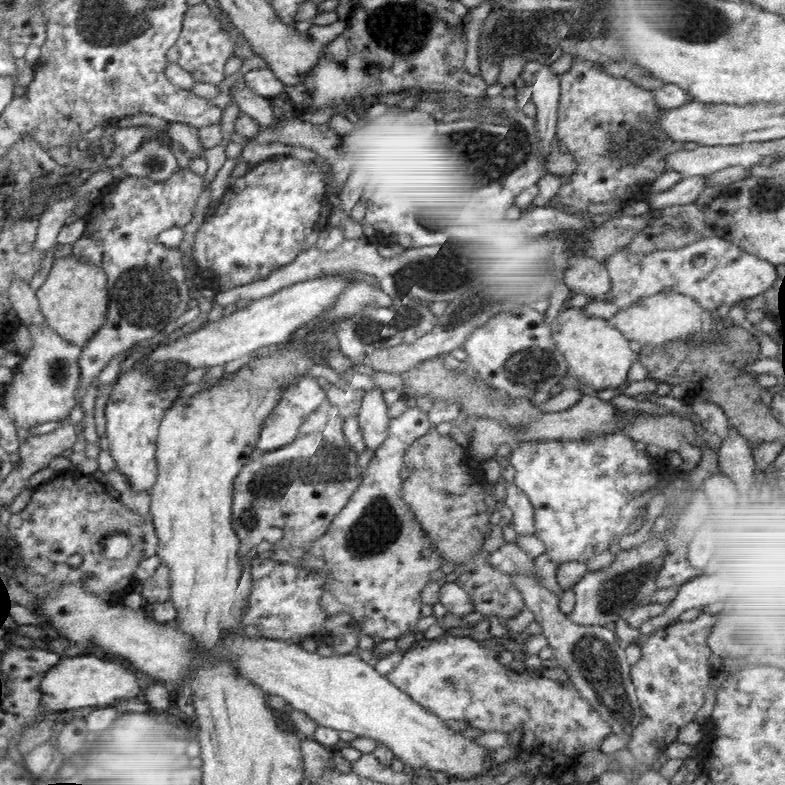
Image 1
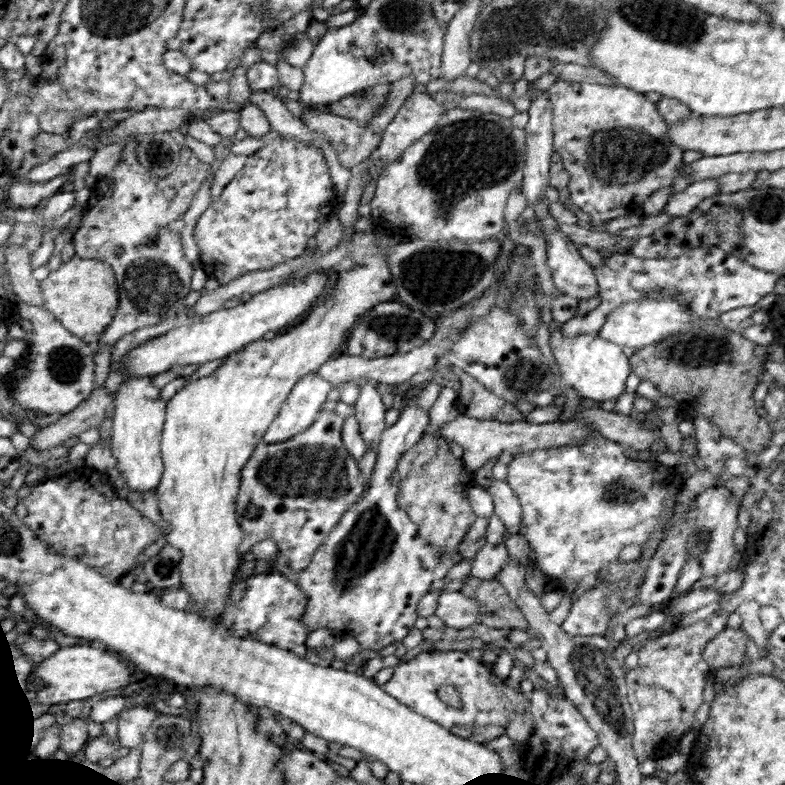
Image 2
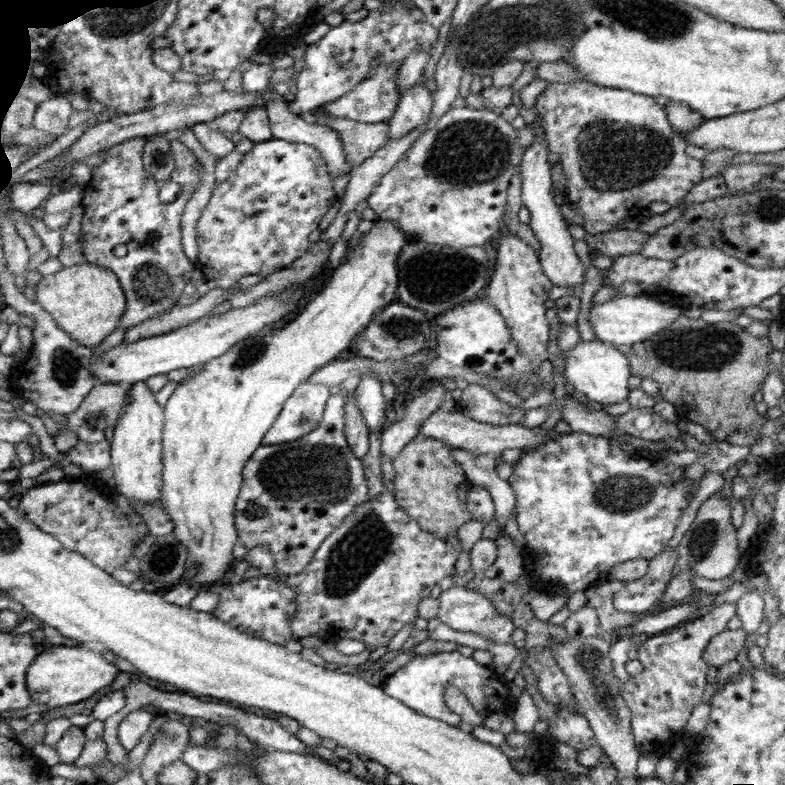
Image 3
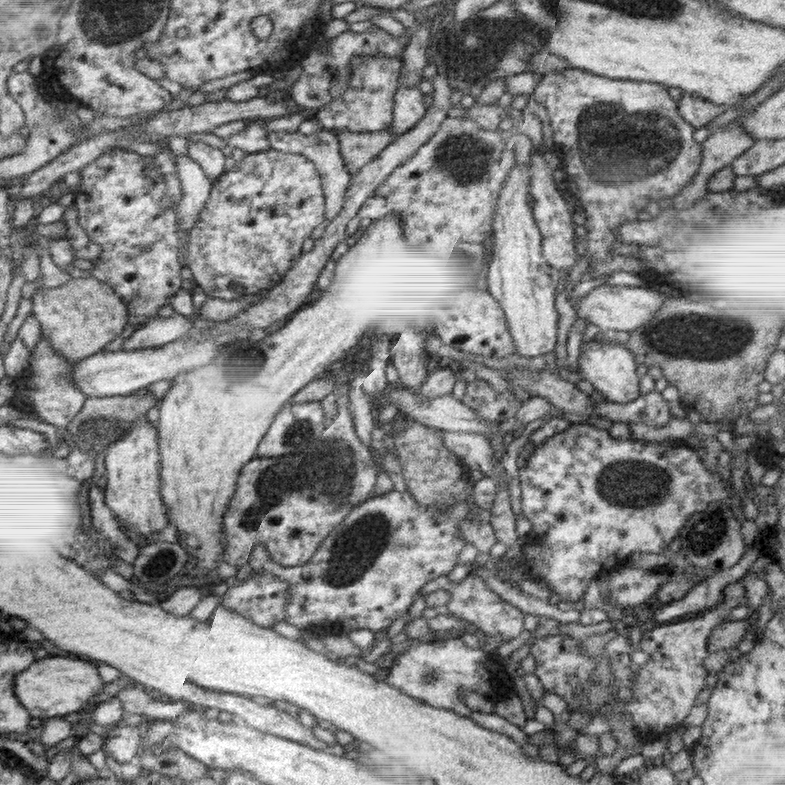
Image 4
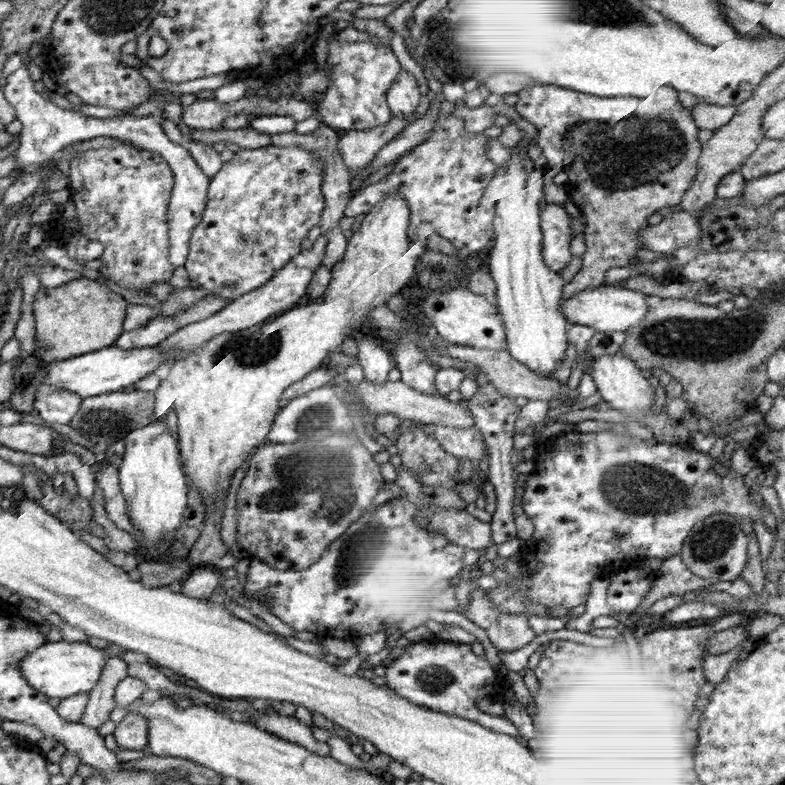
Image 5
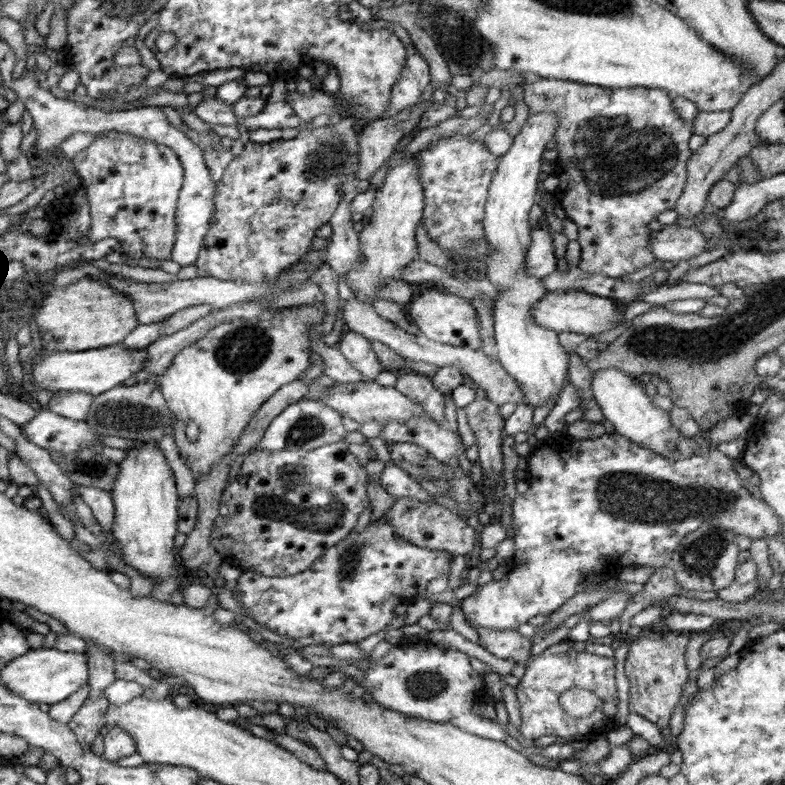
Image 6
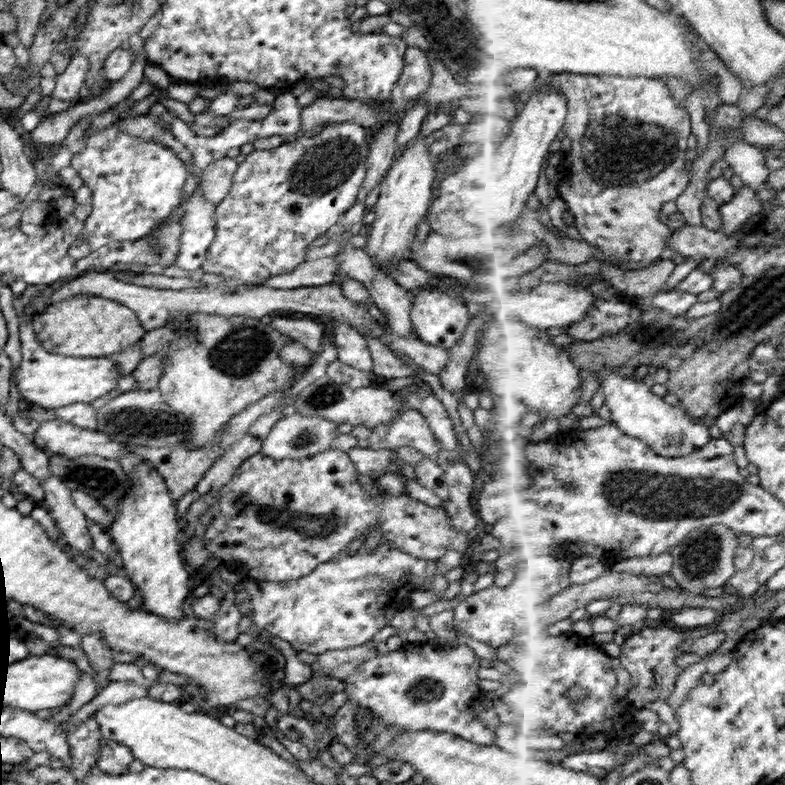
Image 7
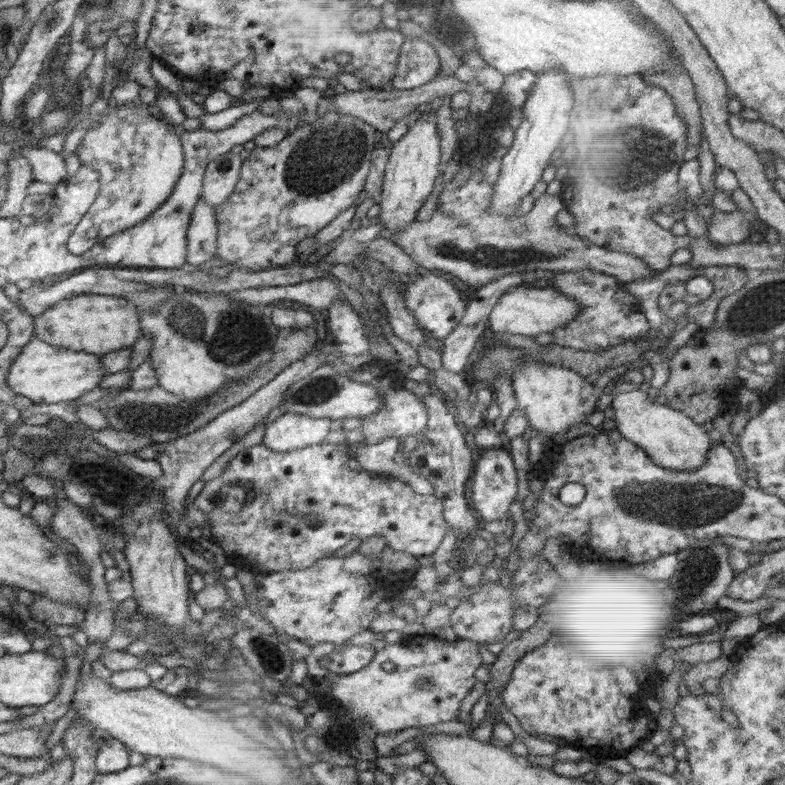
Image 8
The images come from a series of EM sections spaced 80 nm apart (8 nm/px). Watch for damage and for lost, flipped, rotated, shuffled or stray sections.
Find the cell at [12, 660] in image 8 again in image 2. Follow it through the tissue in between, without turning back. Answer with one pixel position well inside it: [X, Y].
[78, 673]

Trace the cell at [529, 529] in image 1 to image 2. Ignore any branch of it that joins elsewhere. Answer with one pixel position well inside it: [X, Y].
[507, 506]

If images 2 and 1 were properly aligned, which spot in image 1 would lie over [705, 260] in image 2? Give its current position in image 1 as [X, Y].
[710, 250]

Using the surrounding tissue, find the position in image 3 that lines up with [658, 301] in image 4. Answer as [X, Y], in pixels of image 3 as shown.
[652, 311]

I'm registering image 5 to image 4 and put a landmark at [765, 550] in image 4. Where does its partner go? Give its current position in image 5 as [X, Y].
[768, 553]

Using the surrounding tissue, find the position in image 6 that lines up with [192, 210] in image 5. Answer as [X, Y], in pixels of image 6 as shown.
[201, 203]

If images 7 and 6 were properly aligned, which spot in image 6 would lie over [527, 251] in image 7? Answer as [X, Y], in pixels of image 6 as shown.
[528, 257]

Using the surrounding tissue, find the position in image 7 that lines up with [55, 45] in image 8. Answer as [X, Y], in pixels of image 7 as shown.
[55, 51]

